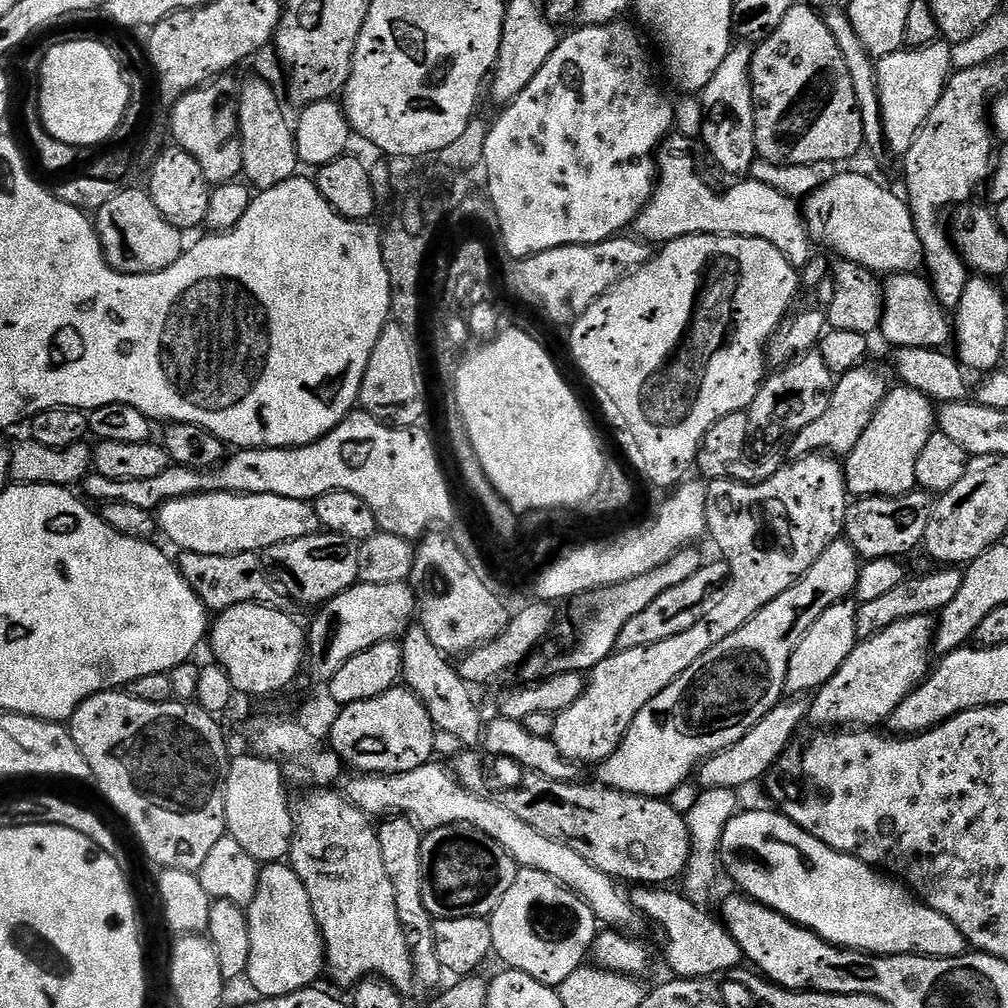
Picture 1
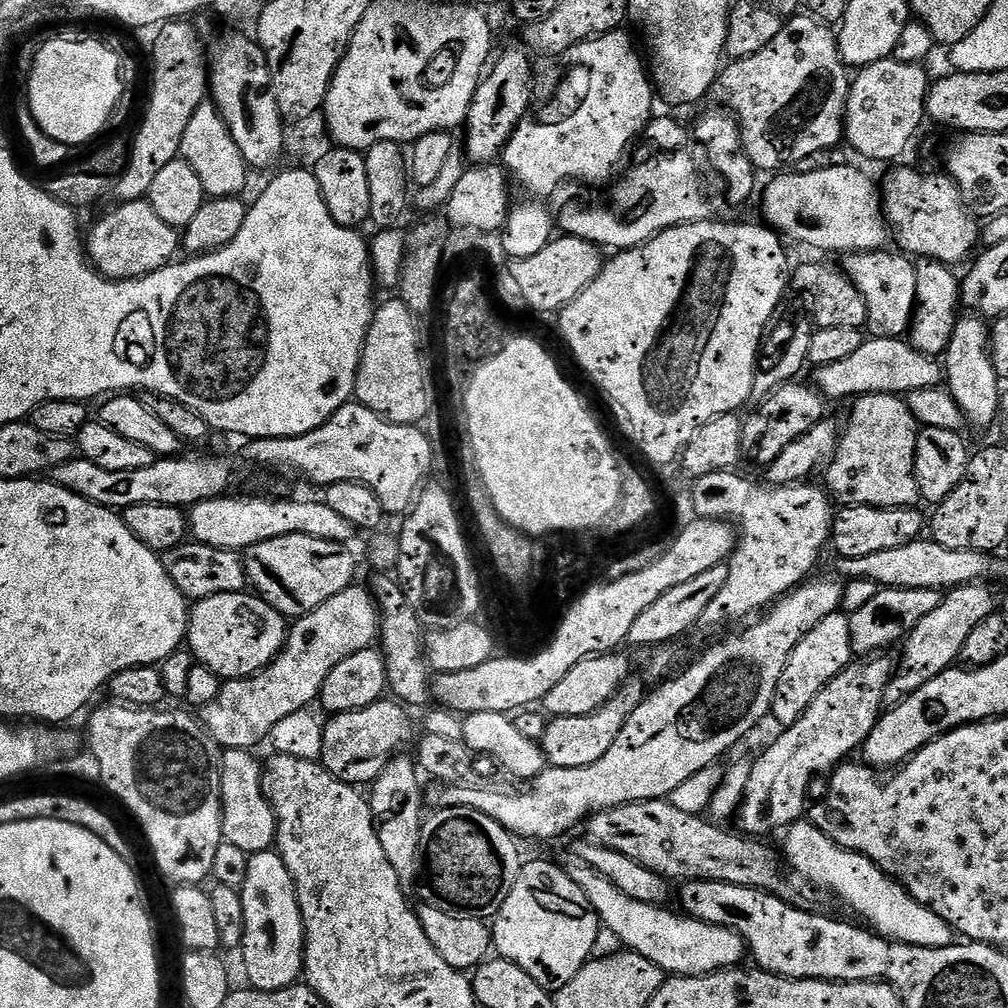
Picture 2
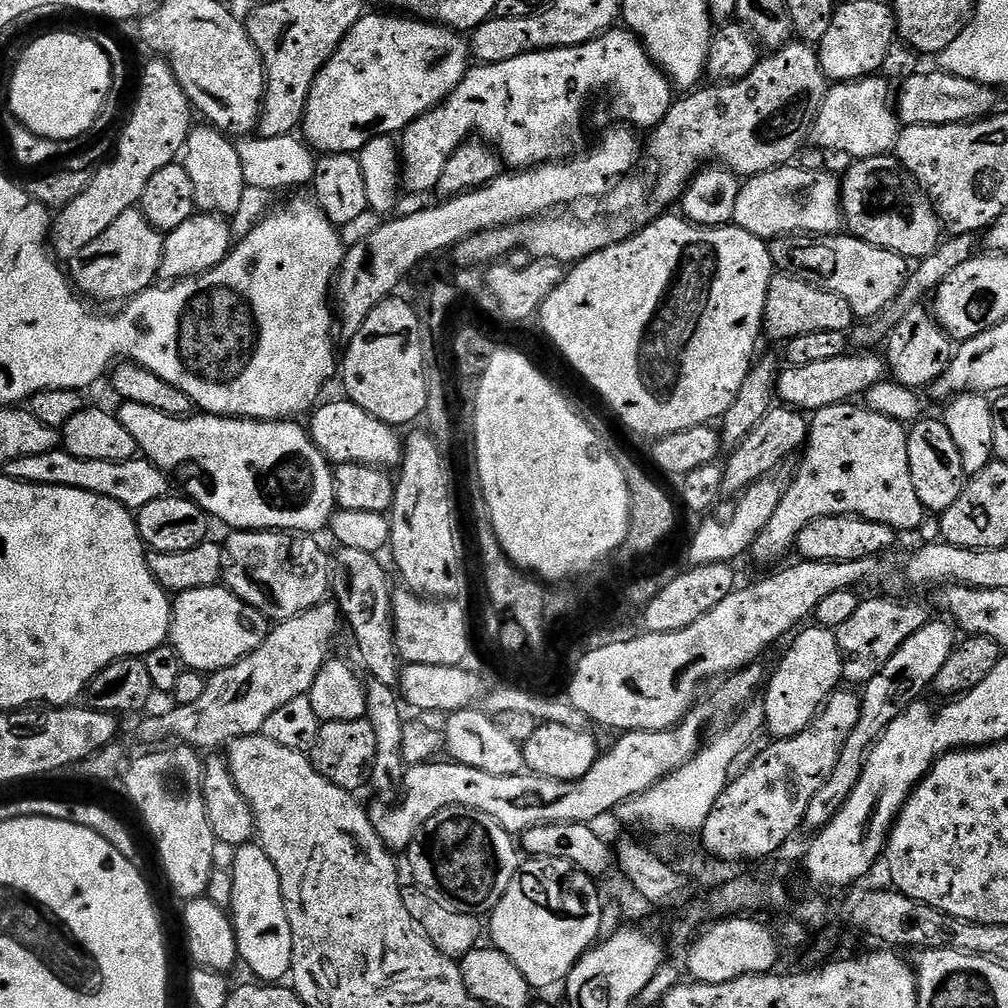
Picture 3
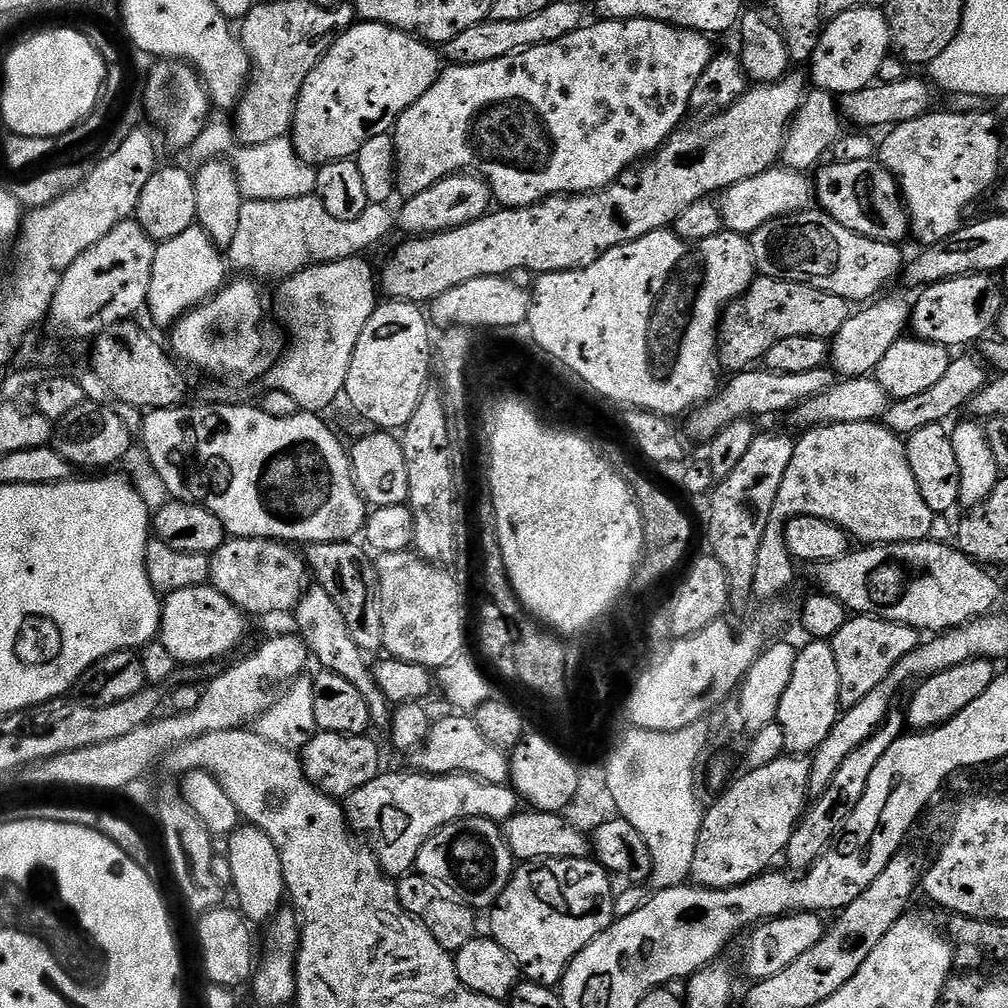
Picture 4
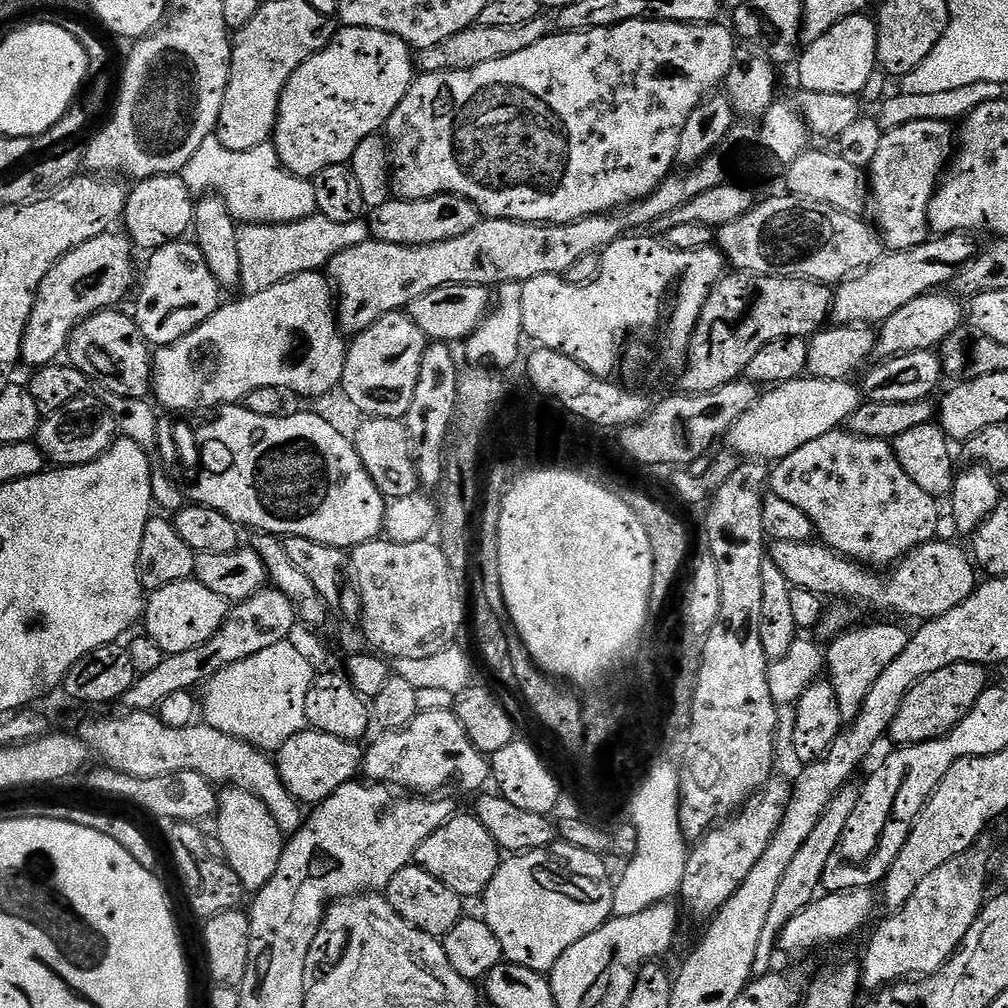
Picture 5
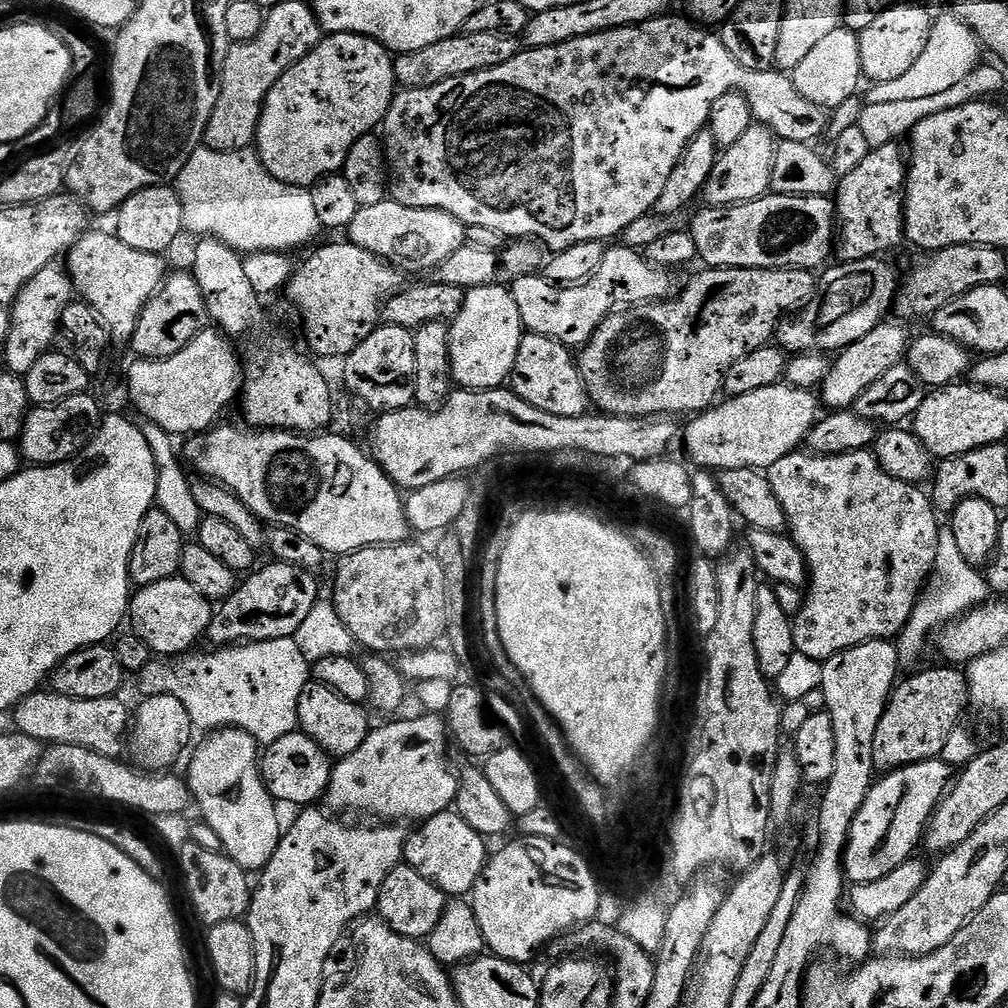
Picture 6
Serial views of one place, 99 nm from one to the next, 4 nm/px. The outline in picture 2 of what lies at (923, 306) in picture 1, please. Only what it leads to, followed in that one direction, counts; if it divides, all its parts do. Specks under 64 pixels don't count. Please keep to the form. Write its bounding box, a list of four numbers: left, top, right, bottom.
[842,250,916,337]

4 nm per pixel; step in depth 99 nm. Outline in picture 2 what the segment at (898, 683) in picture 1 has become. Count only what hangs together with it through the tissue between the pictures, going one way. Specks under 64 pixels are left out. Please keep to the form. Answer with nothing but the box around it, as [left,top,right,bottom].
[738,655,894,838]

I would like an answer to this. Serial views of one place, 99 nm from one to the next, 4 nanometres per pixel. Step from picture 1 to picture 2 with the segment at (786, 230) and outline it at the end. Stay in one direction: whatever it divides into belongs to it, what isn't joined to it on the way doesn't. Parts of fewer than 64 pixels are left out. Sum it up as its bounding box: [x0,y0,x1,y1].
[558,151,709,250]

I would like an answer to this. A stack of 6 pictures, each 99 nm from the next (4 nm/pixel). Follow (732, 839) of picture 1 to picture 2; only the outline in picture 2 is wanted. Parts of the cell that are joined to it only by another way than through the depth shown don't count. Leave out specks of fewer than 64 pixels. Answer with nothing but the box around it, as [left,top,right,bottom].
[782,823,954,948]

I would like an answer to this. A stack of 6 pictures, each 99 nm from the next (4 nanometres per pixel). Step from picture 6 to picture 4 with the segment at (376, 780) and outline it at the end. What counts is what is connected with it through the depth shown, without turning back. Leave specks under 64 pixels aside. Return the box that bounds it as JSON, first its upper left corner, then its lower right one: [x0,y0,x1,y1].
[415,714,510,784]

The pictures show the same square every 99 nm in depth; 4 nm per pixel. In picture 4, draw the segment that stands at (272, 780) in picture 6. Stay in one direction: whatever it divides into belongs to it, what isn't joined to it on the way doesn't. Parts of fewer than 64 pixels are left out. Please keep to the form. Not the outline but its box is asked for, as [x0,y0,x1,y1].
[299,731,382,798]

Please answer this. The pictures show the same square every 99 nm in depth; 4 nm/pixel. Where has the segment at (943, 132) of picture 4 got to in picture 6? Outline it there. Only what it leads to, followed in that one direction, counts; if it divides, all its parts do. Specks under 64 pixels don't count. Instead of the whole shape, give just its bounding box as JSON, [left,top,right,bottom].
[834,143,908,264]

